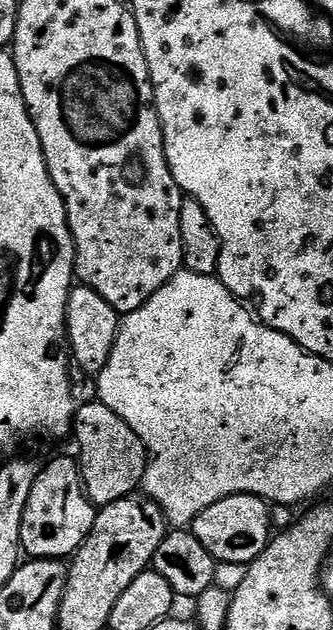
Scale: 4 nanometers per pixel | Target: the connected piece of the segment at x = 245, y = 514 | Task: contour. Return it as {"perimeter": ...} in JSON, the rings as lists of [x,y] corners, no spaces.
{"perimeter":[[[252,494],[220,498],[220,502],[212,502],[208,510],[200,510],[200,514],[196,514],[192,531],[200,546],[204,546],[219,565],[249,566],[272,539],[272,508],[267,501]]]}

